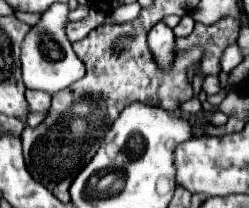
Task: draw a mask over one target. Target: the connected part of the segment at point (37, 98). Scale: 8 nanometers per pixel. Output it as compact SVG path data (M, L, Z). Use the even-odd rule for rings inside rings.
M27 90L25 92L29 112L47 112L51 106L51 96L47 92L37 92L37 90Z

